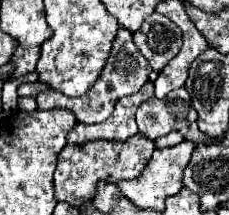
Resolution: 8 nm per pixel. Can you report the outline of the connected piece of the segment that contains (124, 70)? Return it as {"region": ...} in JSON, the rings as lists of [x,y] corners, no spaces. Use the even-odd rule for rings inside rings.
{"region":[[[124,27],[118,29],[118,35],[112,43],[112,51],[110,51],[110,57],[104,65],[104,71],[100,75],[100,79],[96,81],[96,85],[84,93],[82,97],[78,99],[72,99],[72,97],[66,97],[62,95],[60,91],[44,91],[44,93],[38,93],[36,97],[36,103],[38,103],[38,109],[68,109],[74,113],[76,121],[78,123],[102,123],[106,121],[112,111],[114,111],[114,105],[118,99],[126,97],[126,95],[134,95],[136,91],[140,91],[140,87],[148,81],[148,75],[150,75],[150,67],[148,67],[148,61],[142,57],[142,53],[138,51],[138,47],[134,45],[132,41],[132,33]]]}

